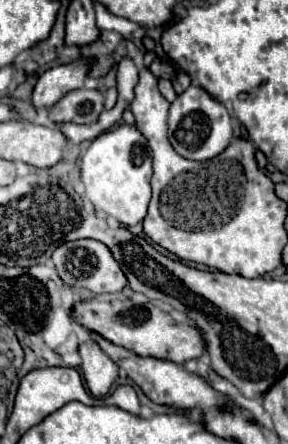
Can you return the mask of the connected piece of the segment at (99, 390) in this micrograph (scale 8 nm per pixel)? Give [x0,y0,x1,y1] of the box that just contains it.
[80,340,118,398]

